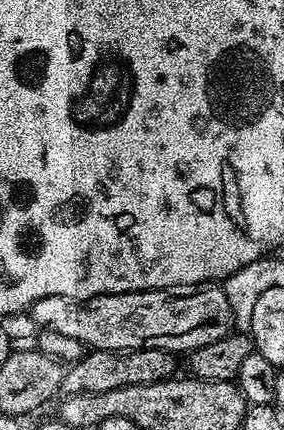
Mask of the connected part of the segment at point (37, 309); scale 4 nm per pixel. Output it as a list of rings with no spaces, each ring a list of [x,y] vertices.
[[[203,284],[198,288],[192,289],[190,292],[168,292],[166,290],[138,290],[137,292],[129,292],[128,294],[102,294],[101,296],[93,296],[92,298],[66,298],[65,296],[45,296],[45,300],[37,300],[35,305],[29,311],[29,317],[36,322],[39,330],[52,330],[53,332],[62,332],[65,336],[73,336],[73,340],[81,340],[81,344],[85,348],[91,350],[170,350],[172,352],[192,352],[201,348],[203,345],[213,344],[214,341],[221,340],[228,334],[232,333],[233,327],[236,325],[233,312],[229,308],[229,300],[225,296],[222,285],[219,284]]]

